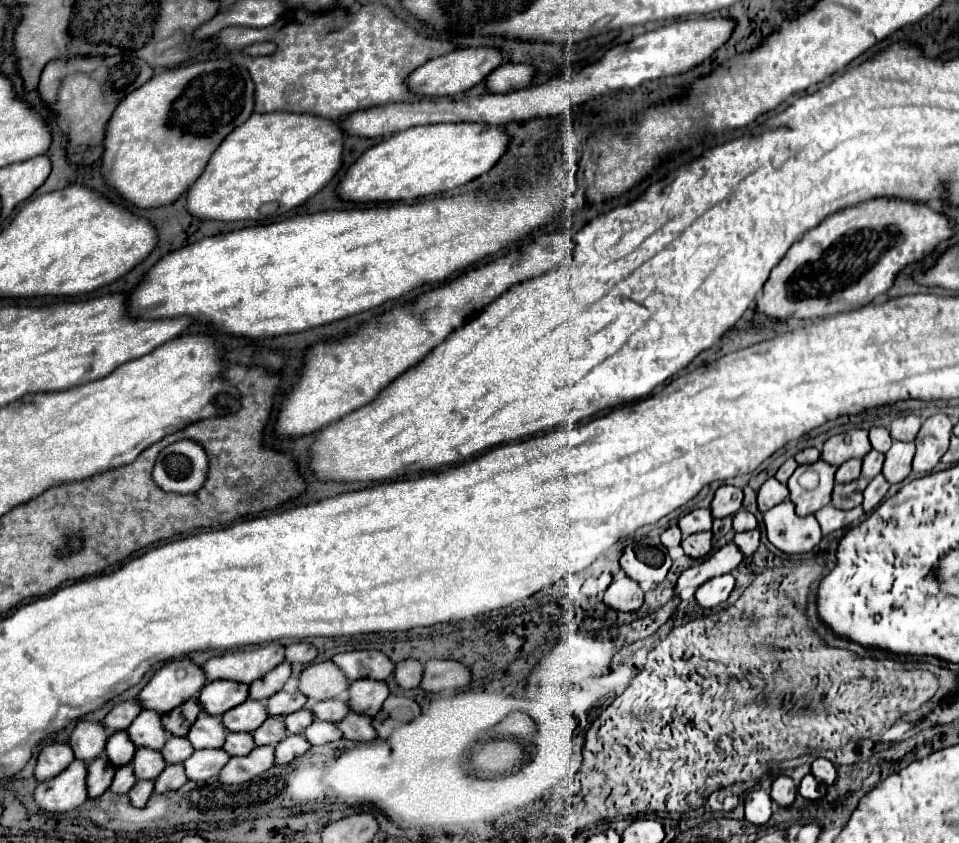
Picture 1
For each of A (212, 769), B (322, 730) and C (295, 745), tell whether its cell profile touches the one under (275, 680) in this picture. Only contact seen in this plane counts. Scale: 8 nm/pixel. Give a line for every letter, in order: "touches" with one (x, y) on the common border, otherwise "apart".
A: apart
B: apart
C: apart

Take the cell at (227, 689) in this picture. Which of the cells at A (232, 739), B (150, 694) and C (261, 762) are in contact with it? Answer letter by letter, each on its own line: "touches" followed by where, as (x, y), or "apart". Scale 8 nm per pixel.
A: apart
B: touches (200, 689)
C: apart

